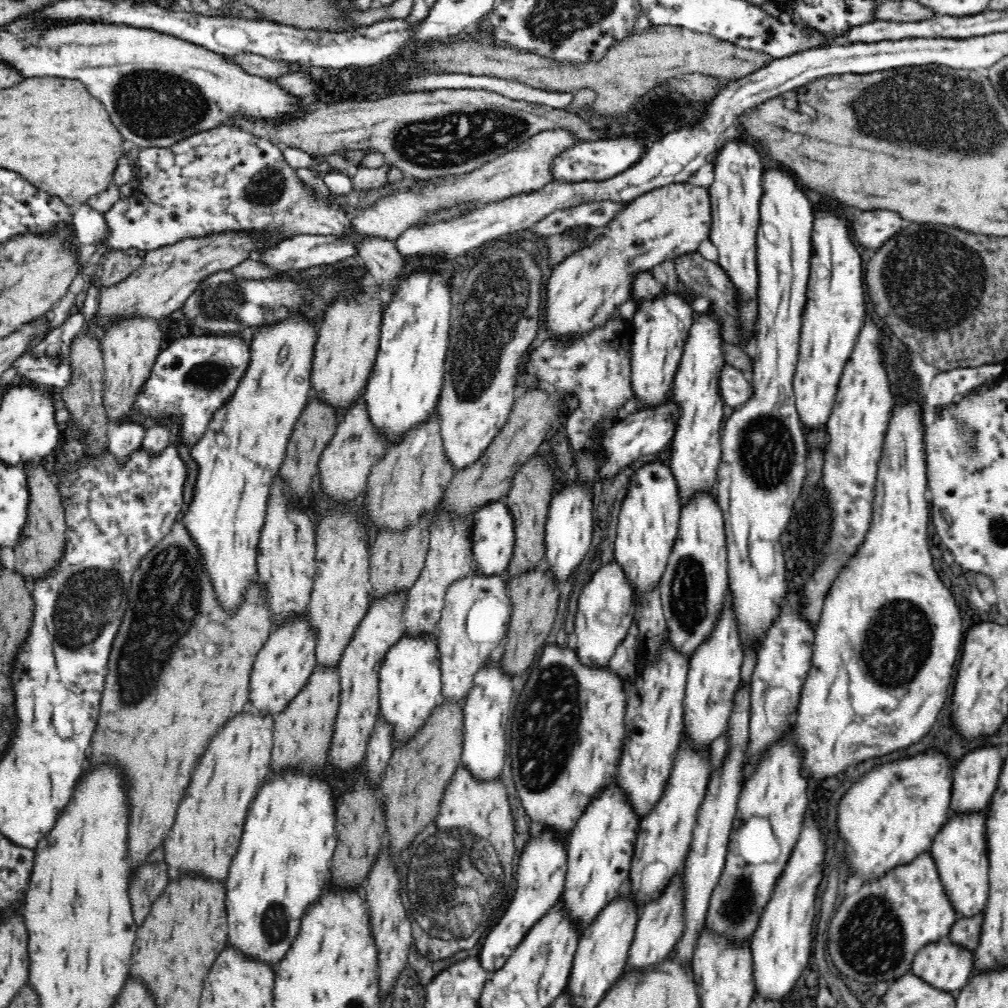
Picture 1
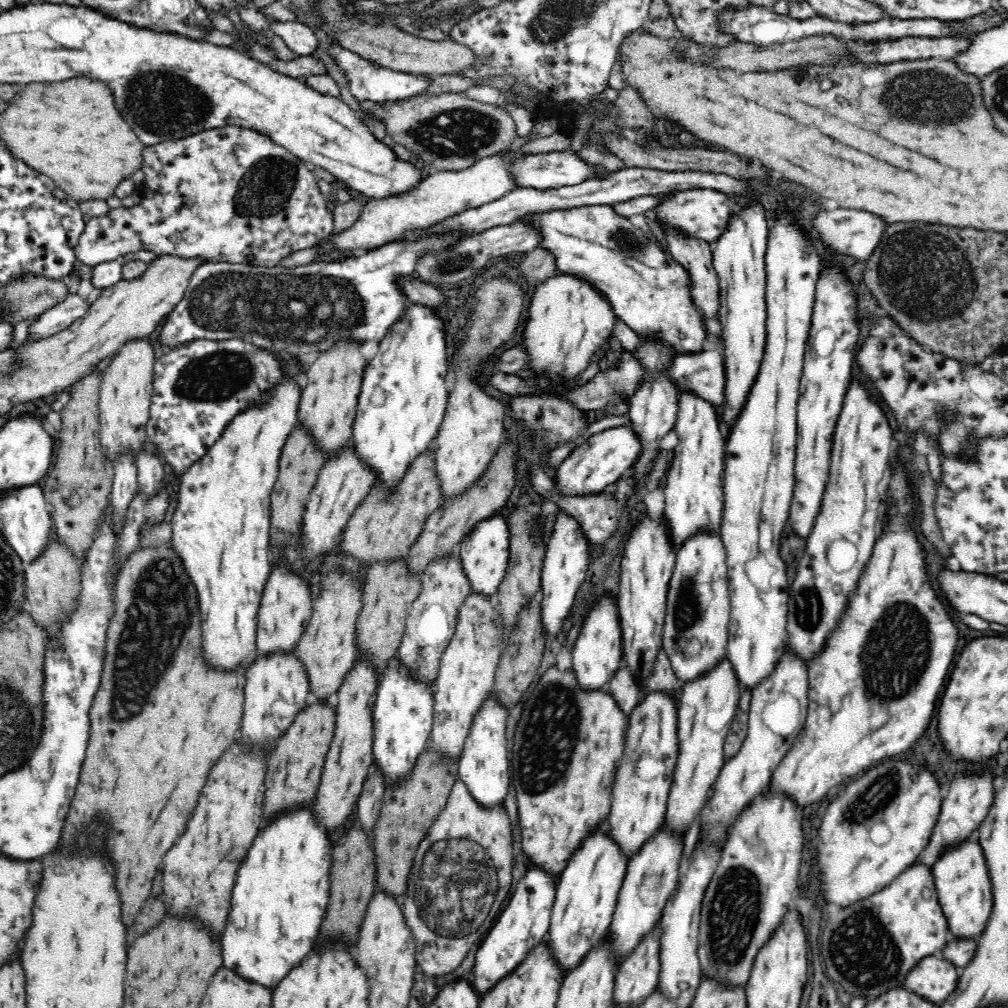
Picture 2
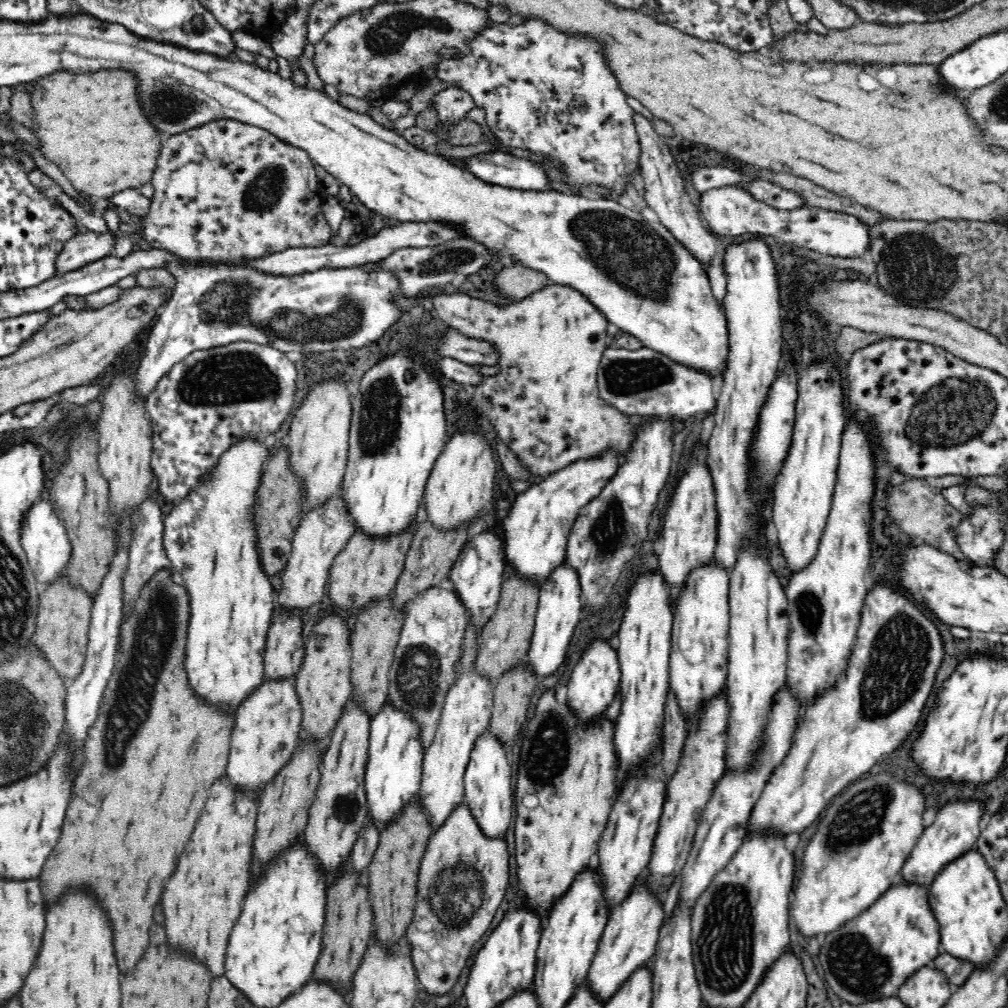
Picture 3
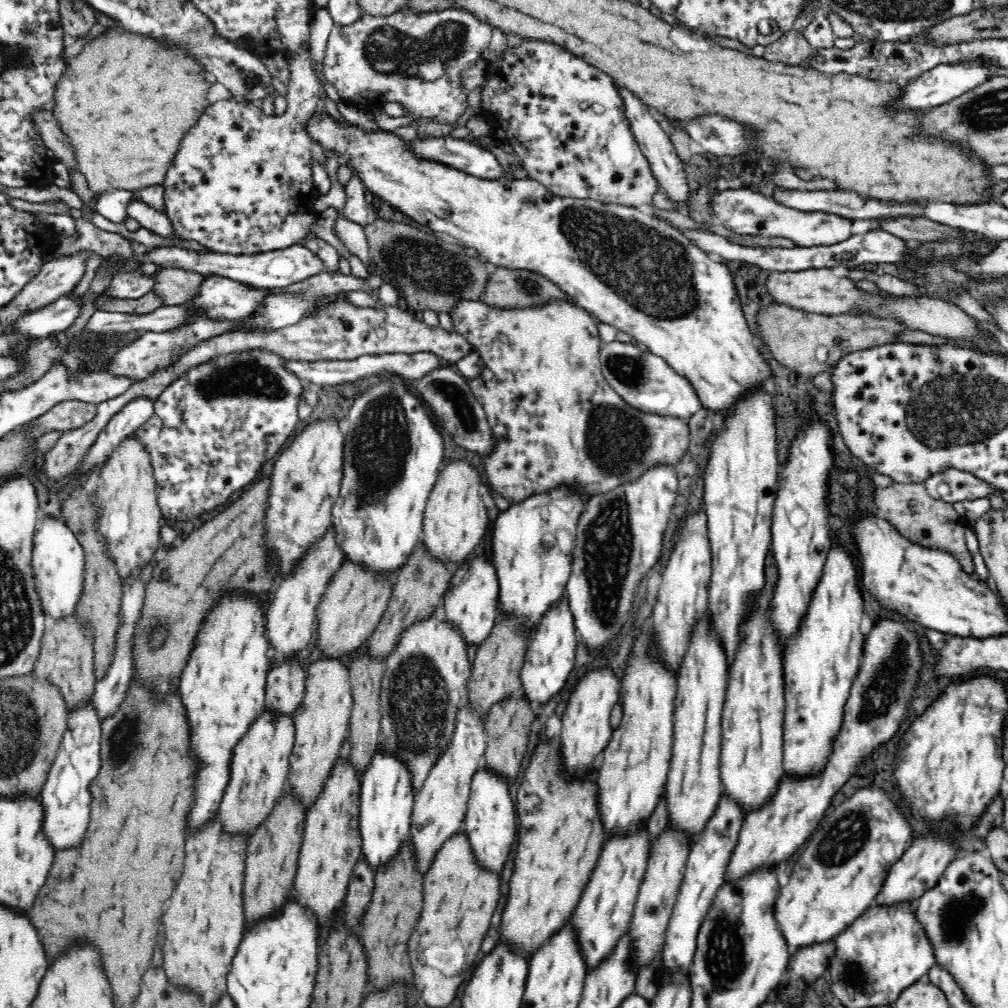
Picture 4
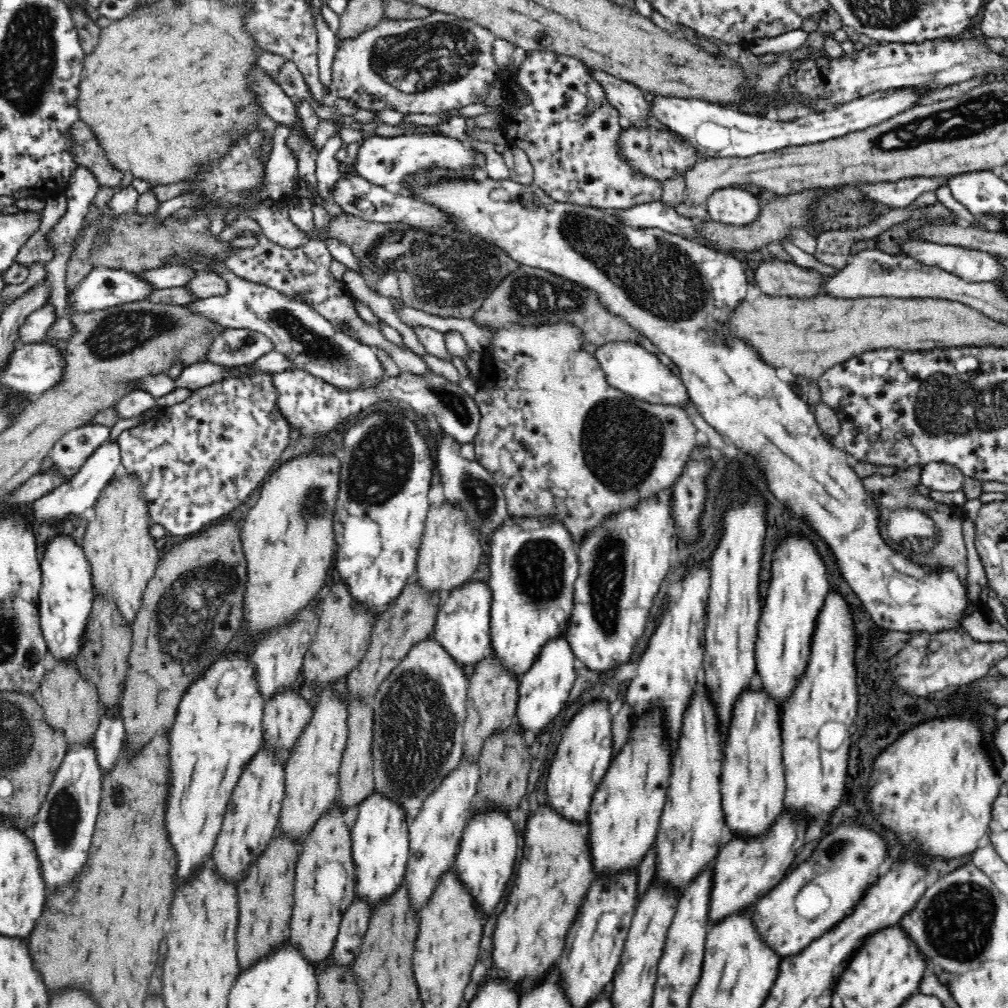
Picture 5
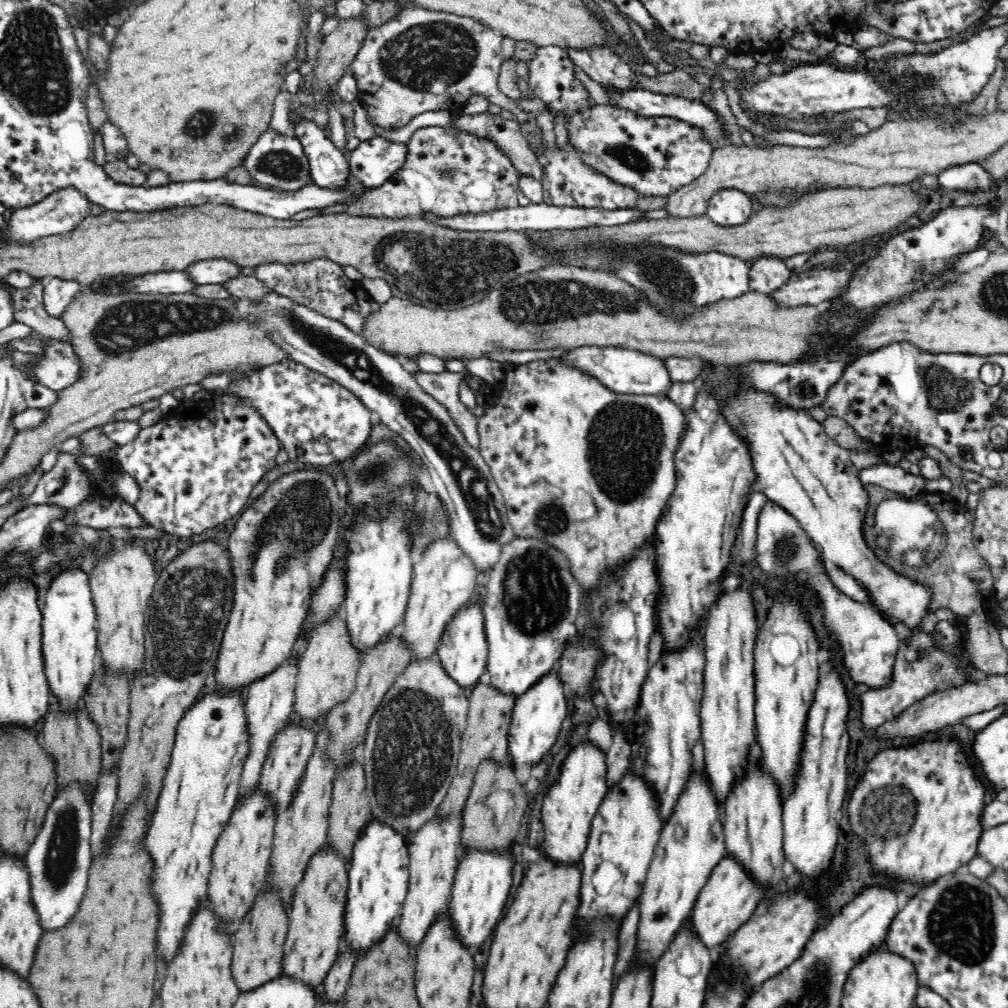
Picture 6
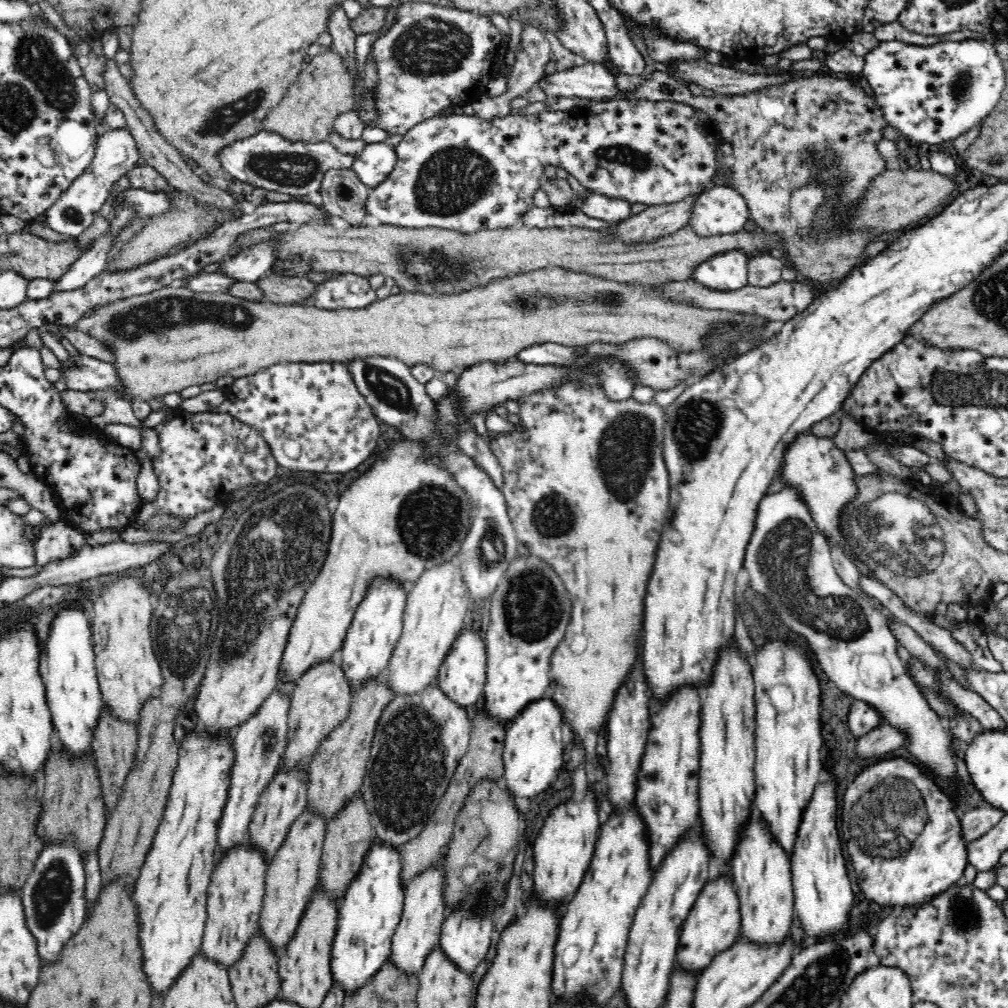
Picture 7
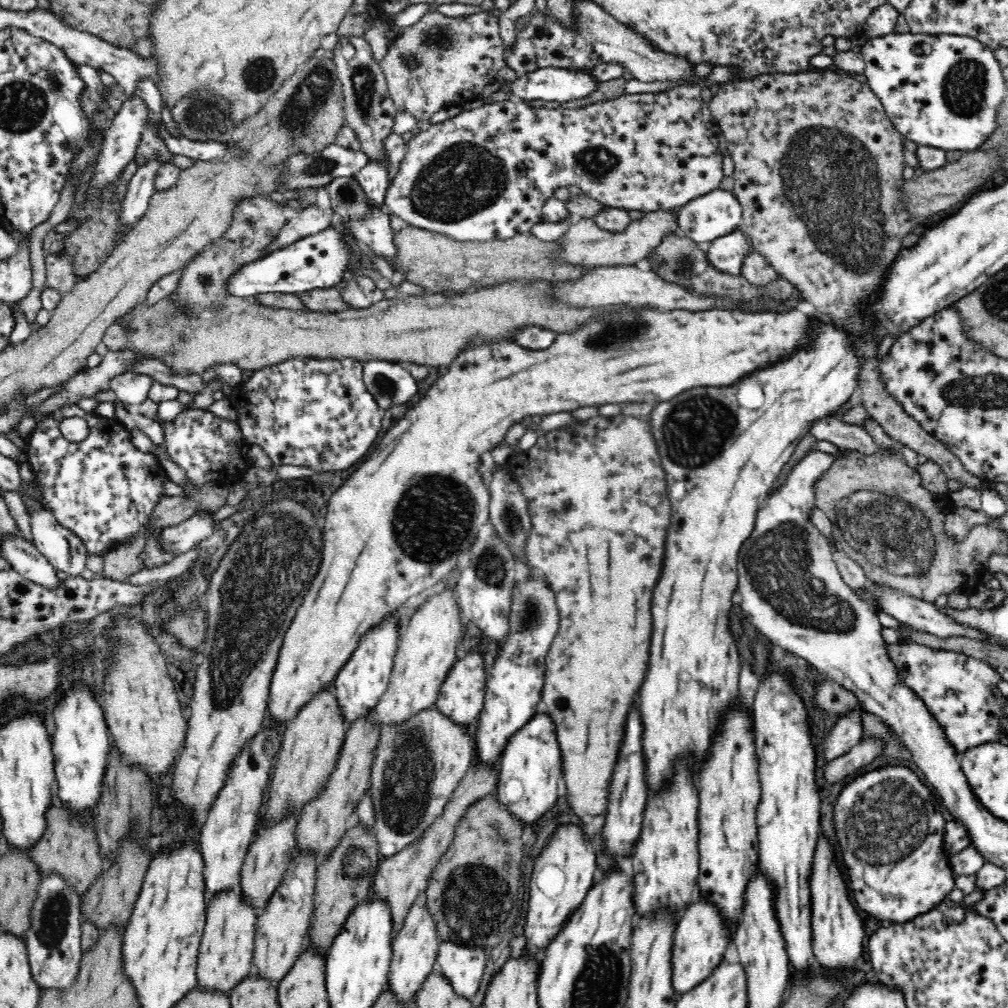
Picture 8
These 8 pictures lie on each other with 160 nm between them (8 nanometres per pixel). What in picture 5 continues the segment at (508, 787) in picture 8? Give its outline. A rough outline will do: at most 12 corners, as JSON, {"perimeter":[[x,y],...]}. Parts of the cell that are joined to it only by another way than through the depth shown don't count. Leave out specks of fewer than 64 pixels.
{"perimeter":[[564,634],[519,675],[522,730],[542,730],[564,710],[576,678]]}

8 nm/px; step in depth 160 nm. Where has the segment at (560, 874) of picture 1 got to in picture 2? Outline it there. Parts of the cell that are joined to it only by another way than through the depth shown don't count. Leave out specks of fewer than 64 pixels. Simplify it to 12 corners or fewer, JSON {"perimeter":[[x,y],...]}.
{"perimeter":[[528,865],[479,943],[473,987],[508,976],[549,931],[556,876]]}

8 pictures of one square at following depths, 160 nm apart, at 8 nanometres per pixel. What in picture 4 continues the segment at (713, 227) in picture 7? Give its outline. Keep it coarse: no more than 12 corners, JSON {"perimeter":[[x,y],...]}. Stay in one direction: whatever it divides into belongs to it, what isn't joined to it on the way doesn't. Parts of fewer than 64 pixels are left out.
{"perimeter":[[748,188],[710,196],[716,222],[738,234],[832,246],[852,222],[791,209]]}

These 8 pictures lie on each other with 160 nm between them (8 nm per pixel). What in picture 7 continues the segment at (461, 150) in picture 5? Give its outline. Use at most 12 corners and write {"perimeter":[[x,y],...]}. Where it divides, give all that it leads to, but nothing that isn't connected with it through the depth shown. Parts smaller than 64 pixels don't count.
{"perimeter":[[386,141],[366,143],[351,169],[367,187],[397,163]]}

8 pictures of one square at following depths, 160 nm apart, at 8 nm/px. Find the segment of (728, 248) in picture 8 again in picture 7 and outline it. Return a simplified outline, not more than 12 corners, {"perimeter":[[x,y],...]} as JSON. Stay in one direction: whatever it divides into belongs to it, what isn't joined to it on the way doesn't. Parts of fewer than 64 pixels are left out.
{"perimeter":[[726,251],[698,264],[688,278],[716,291],[749,284],[750,255]]}

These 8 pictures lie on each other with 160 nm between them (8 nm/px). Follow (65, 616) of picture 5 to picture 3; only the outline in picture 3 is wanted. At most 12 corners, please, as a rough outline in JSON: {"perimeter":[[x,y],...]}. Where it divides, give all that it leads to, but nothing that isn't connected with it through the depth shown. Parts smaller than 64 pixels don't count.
{"perimeter":[[41,497],[26,510],[20,544],[38,584],[65,572],[70,541]]}

